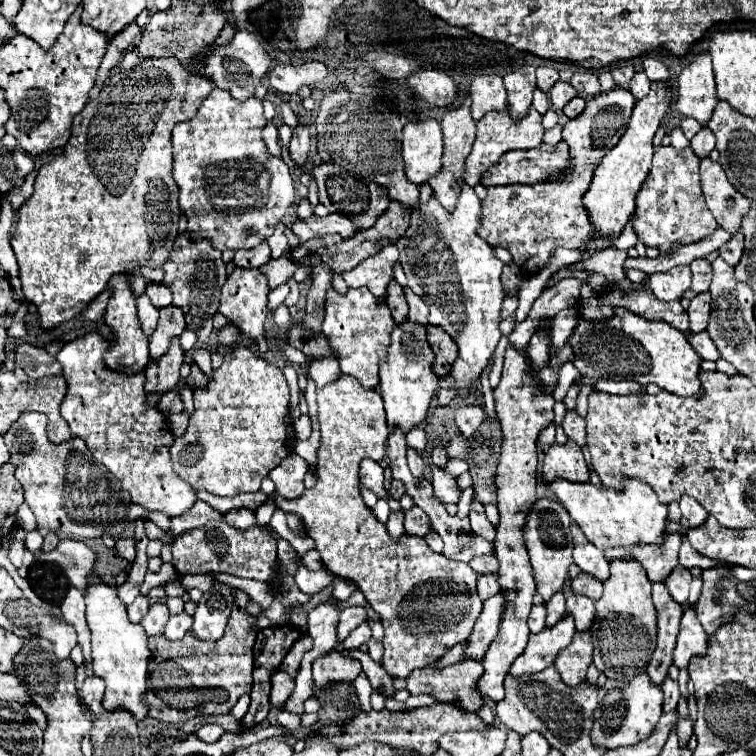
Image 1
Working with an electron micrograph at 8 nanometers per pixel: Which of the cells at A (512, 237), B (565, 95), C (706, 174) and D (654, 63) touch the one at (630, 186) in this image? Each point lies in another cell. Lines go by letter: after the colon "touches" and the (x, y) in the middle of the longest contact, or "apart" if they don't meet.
A: touches (592, 176)
B: apart
C: apart
D: touches (660, 80)

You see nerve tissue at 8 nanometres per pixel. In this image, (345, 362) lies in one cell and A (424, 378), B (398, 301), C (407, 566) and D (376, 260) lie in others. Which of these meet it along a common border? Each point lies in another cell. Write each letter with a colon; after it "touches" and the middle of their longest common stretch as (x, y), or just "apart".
A: touches (386, 355)
B: touches (389, 310)
C: touches (358, 381)
D: touches (369, 290)

